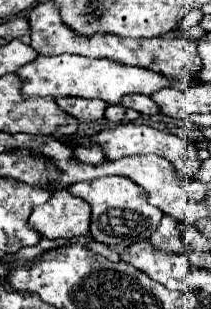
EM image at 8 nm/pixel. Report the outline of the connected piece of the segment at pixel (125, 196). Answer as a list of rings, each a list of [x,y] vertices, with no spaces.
[[[99,177],[95,181],[81,181],[73,183],[69,191],[75,197],[81,197],[91,207],[91,231],[89,235],[105,245],[131,245],[149,239],[163,213],[147,203],[147,193],[127,177]]]

